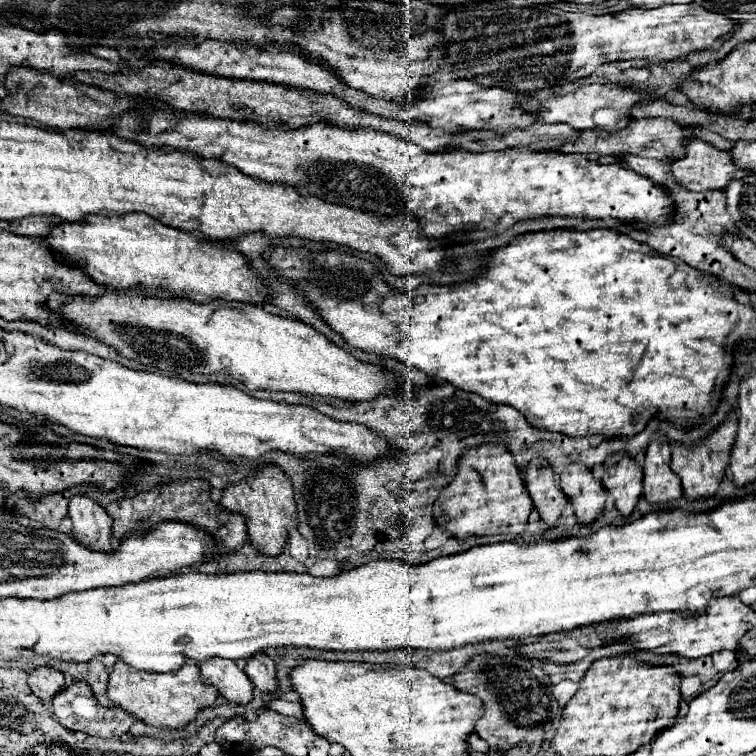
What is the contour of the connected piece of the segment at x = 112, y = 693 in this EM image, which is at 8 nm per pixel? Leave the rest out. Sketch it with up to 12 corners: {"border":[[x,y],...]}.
{"border":[[188,658],[168,674],[116,660],[108,698],[134,718],[180,728],[218,690]]}

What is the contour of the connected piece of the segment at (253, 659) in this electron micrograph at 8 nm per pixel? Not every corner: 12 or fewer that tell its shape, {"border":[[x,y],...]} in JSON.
{"border":[[268,654],[250,656],[244,672],[262,692],[276,688]]}

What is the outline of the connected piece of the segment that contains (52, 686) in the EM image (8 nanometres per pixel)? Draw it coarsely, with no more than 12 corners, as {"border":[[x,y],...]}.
{"border":[[38,666],[28,672],[28,686],[48,702],[66,678],[56,668]]}

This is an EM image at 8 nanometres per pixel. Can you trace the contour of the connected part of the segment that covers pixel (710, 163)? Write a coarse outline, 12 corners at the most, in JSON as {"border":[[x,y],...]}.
{"border":[[690,138],[670,160],[674,180],[692,190],[722,190],[748,174],[728,152]]}

